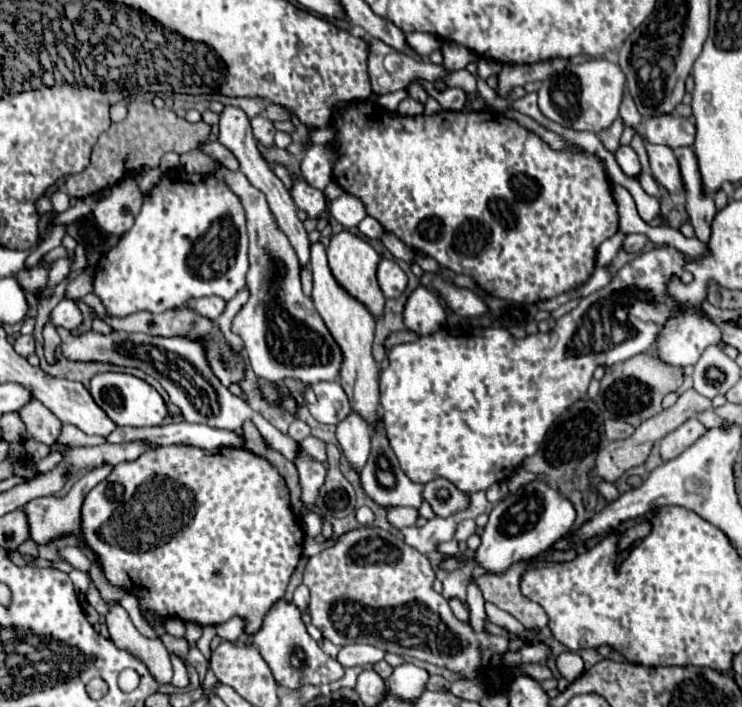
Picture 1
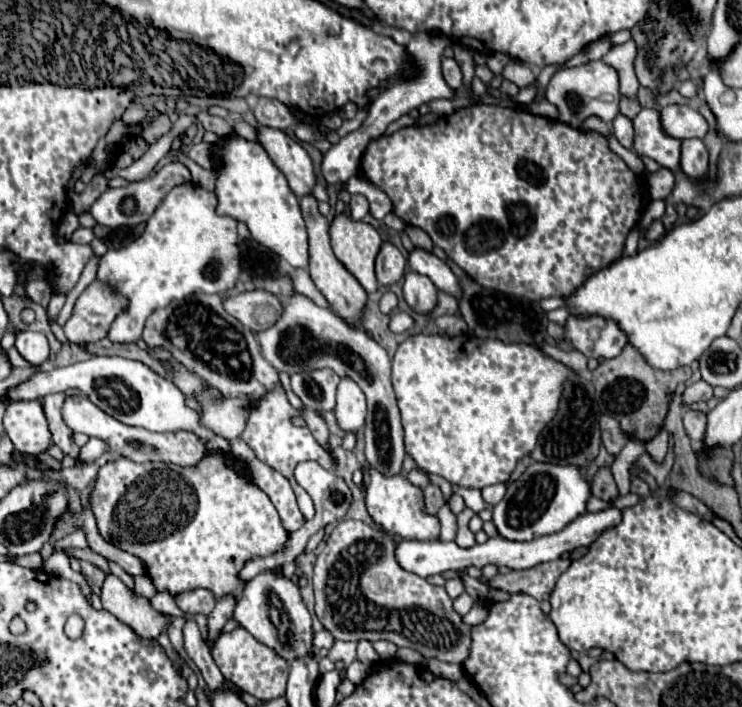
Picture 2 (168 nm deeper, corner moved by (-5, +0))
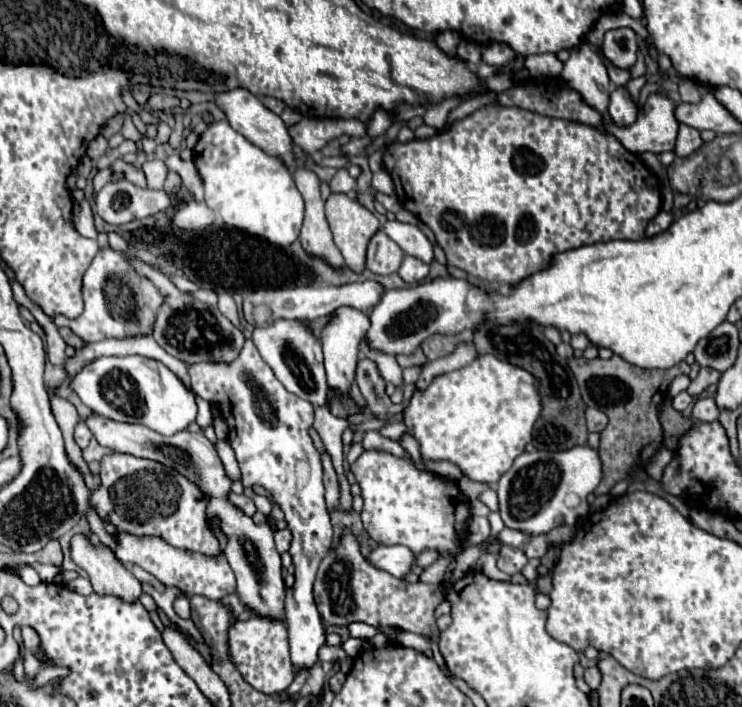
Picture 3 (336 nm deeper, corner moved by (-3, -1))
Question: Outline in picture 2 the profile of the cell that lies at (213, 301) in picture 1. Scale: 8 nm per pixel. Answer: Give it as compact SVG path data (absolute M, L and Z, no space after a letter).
M267 290L241 292L239 296L223 298L223 304L231 316L255 332L273 326L283 312L281 298Z

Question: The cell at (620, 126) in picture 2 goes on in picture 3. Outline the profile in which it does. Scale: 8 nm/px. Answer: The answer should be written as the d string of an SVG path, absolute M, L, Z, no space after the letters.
M619 87L611 93L609 115L617 127L627 127L637 119L637 105L631 101L625 87Z

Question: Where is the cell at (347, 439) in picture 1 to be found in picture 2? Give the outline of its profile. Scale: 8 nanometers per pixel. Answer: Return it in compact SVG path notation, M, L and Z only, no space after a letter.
M343 376L337 386L335 416L337 416L339 426L345 432L357 434L359 428L363 428L363 424L365 424L365 416L367 416L365 394L349 376Z

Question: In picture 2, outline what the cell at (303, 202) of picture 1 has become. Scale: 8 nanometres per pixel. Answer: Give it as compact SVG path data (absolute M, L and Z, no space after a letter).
M257 126L257 140L265 148L273 164L285 174L291 190L299 198L311 194L315 186L315 172L307 150L287 132L269 126Z

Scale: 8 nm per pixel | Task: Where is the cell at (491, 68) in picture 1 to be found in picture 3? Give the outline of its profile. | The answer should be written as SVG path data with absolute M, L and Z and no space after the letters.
M493 43L493 45L483 49L483 63L487 63L487 65L501 67L501 65L513 61L513 59L515 59L515 53L505 43Z

